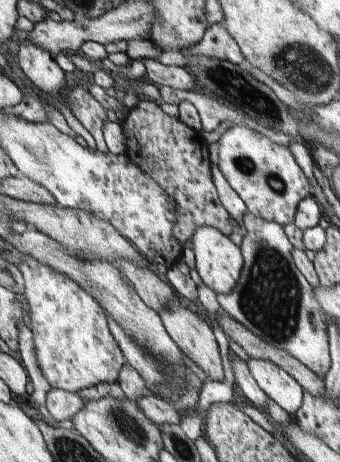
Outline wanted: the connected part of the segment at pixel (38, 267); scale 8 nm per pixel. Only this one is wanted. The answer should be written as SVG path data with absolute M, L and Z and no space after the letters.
M25 255L19 263L24 279L24 303L28 305L38 367L52 389L79 392L92 385L116 384L125 361L115 337L112 337L103 307L90 293L34 257Z

